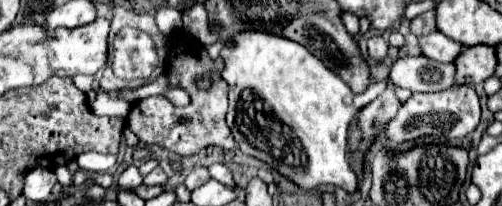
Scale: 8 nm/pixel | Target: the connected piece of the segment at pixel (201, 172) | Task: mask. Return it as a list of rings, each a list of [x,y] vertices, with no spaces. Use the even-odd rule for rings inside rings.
[[[194,168],[190,174],[188,174],[188,178],[186,178],[186,186],[188,186],[188,190],[194,190],[194,188],[198,188],[198,186],[202,186],[204,182],[208,182],[210,180],[210,176],[208,176],[208,170],[206,168]]]

